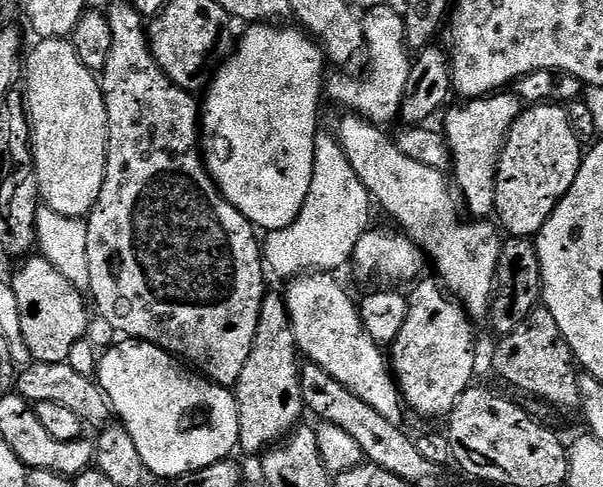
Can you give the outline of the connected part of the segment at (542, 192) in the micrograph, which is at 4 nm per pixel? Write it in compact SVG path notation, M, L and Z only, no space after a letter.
M541 103L523 108L498 160L494 213L501 228L512 237L533 238L538 234L562 196L576 183L583 156L583 142L572 131L561 104Z

